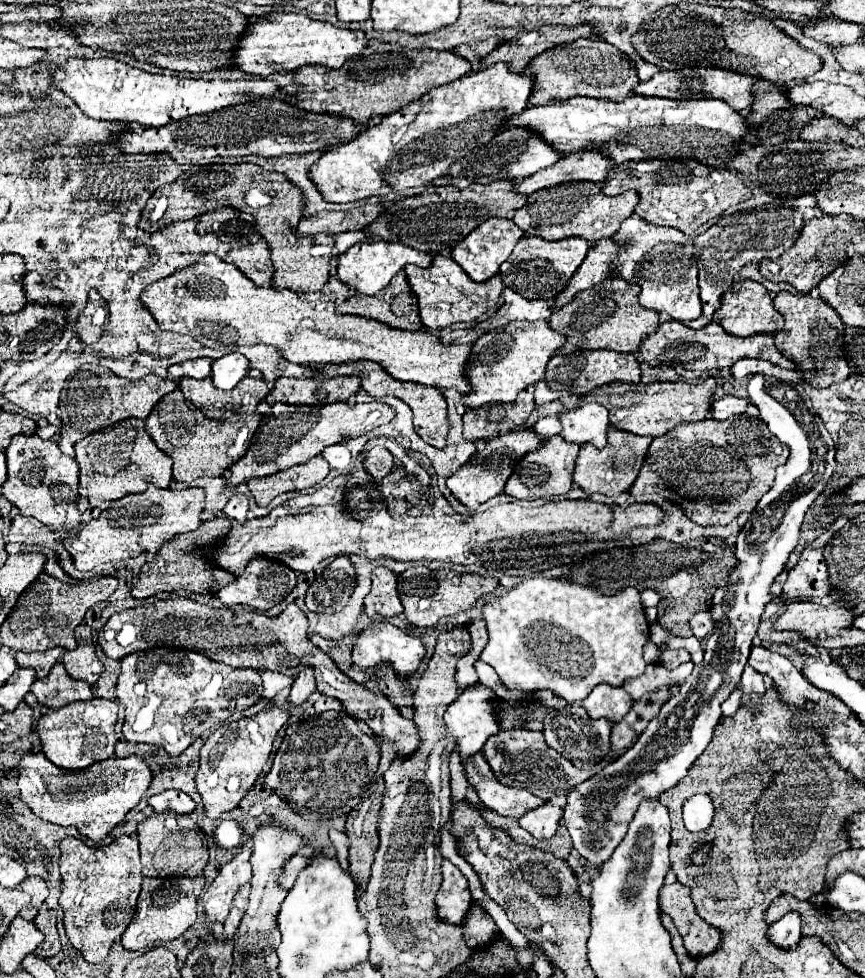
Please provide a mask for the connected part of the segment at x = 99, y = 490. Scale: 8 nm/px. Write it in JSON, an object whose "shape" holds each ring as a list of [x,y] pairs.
{"shape":[[[130,418],[128,426],[136,426],[136,438],[132,438],[132,450],[128,450],[128,466],[120,470],[120,474],[112,474],[112,478],[104,478],[104,474],[96,474],[92,466],[84,466],[84,474],[80,474],[80,486],[88,494],[88,502],[92,508],[100,506],[102,502],[120,500],[128,494],[144,492],[148,484],[154,484],[158,488],[168,488],[172,480],[172,460],[164,456],[164,452],[158,450],[158,446],[152,442],[152,438],[144,430],[144,420]]]}

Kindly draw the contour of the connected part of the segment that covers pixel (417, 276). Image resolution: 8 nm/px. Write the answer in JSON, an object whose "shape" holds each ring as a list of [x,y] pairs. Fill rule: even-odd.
{"shape":[[[436,254],[432,260],[432,266],[428,268],[418,268],[408,264],[404,268],[404,274],[410,282],[412,292],[418,298],[418,308],[420,308],[420,320],[426,328],[430,330],[444,330],[456,322],[470,322],[484,314],[490,306],[498,302],[498,296],[504,290],[504,284],[500,282],[500,276],[492,276],[488,282],[472,282],[464,270],[450,258],[450,256],[440,256]]]}

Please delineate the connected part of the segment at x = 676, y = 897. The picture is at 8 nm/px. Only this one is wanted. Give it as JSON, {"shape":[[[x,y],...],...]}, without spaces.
{"shape":[[[674,882],[660,888],[660,912],[674,920],[684,940],[684,948],[692,958],[708,956],[718,948],[722,932],[696,914],[690,890],[684,884]]]}

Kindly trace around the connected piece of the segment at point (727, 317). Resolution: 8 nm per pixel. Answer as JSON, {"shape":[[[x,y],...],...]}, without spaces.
{"shape":[[[744,280],[744,282],[736,282],[732,284],[732,288],[724,294],[722,298],[722,306],[720,310],[716,310],[714,314],[714,322],[720,324],[728,334],[732,336],[754,336],[754,334],[776,334],[784,328],[784,318],[780,316],[780,312],[774,308],[768,290],[752,280]]]}

